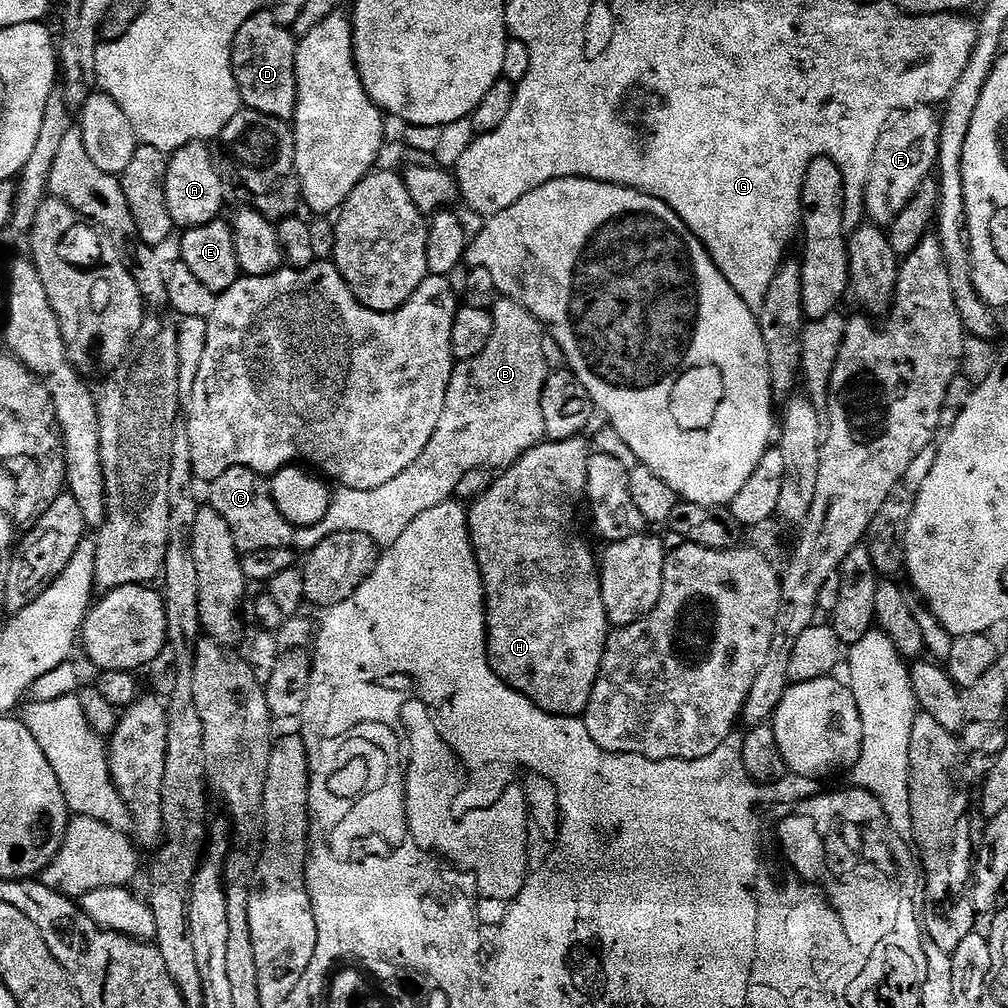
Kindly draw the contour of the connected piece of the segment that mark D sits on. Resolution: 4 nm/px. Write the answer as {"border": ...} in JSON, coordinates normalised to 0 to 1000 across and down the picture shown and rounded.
{"border":[[[269,11],[253,12],[247,20],[240,22],[230,43],[230,72],[243,108],[277,119],[289,120],[293,116],[295,47],[295,37],[276,23]]]}

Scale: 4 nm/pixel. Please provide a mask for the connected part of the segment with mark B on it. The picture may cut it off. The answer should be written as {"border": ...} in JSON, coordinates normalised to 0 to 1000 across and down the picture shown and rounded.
{"border":[[[503,296],[493,297],[486,308],[490,319],[490,331],[486,331],[486,340],[474,355],[457,357],[449,364],[446,383],[442,387],[442,403],[438,403],[438,415],[435,415],[435,427],[431,427],[431,435],[423,438],[423,446],[415,450],[415,454],[406,464],[399,466],[395,474],[387,474],[383,482],[375,482],[371,486],[347,486],[334,483],[329,488],[329,497],[323,506],[323,514],[306,524],[294,524],[290,529],[290,540],[299,549],[310,548],[323,534],[331,530],[363,530],[371,539],[384,542],[399,534],[399,526],[407,522],[407,518],[421,512],[423,506],[431,506],[438,498],[449,495],[452,483],[458,470],[471,464],[487,464],[499,466],[505,464],[522,446],[537,439],[541,436],[538,419],[538,387],[544,378],[546,366],[542,363],[542,355],[538,352],[538,339],[542,332],[535,317],[526,312],[514,300]]]}

